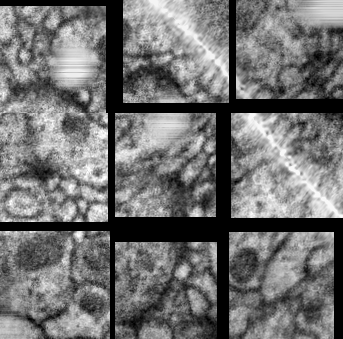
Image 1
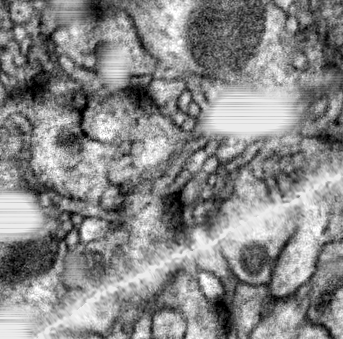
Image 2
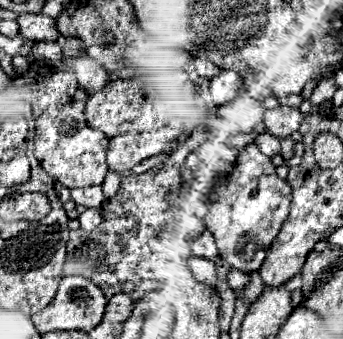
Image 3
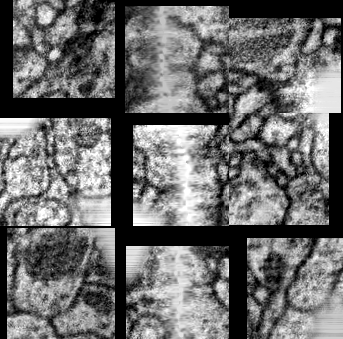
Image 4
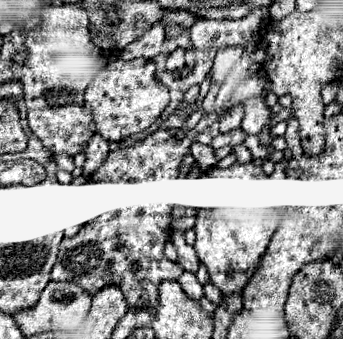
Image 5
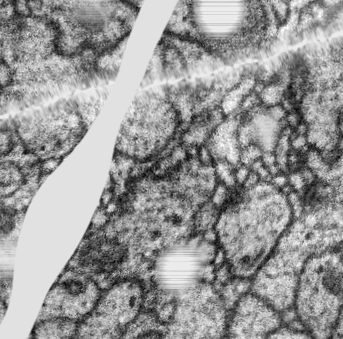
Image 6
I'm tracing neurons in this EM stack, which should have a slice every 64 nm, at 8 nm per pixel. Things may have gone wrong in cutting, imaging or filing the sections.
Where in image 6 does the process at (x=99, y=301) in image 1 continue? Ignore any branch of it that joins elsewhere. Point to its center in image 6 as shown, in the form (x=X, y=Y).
(x=73, y=297)

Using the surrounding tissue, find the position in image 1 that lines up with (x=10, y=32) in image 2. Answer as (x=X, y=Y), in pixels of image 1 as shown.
(x=15, y=27)

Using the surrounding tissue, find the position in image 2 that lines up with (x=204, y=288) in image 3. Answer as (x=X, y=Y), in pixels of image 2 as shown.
(x=211, y=300)

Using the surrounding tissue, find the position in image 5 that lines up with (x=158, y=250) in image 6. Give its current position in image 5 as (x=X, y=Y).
(x=135, y=246)

